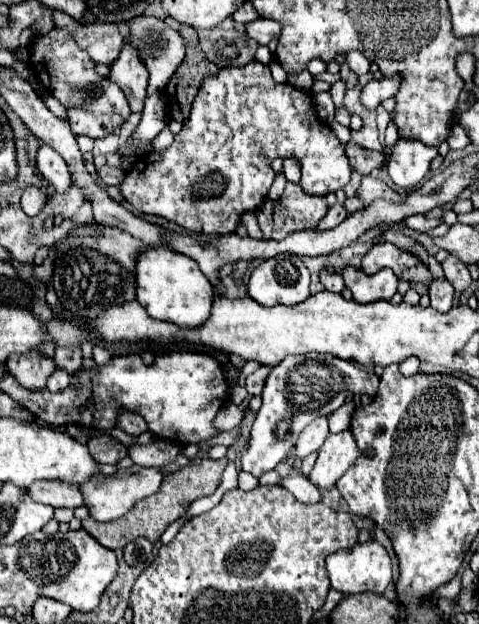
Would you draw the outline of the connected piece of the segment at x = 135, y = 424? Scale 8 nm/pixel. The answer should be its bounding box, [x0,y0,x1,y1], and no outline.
[117,411,149,437]

